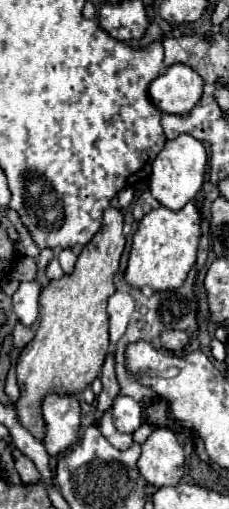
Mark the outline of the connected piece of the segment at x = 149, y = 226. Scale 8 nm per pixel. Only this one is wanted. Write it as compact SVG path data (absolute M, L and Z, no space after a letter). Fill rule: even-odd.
M189 201L181 211L159 207L147 213L139 221L139 229L133 237L125 281L131 287L137 287L137 289L151 287L153 291L181 287L189 269L195 265L199 239L201 239L201 213L193 201Z

